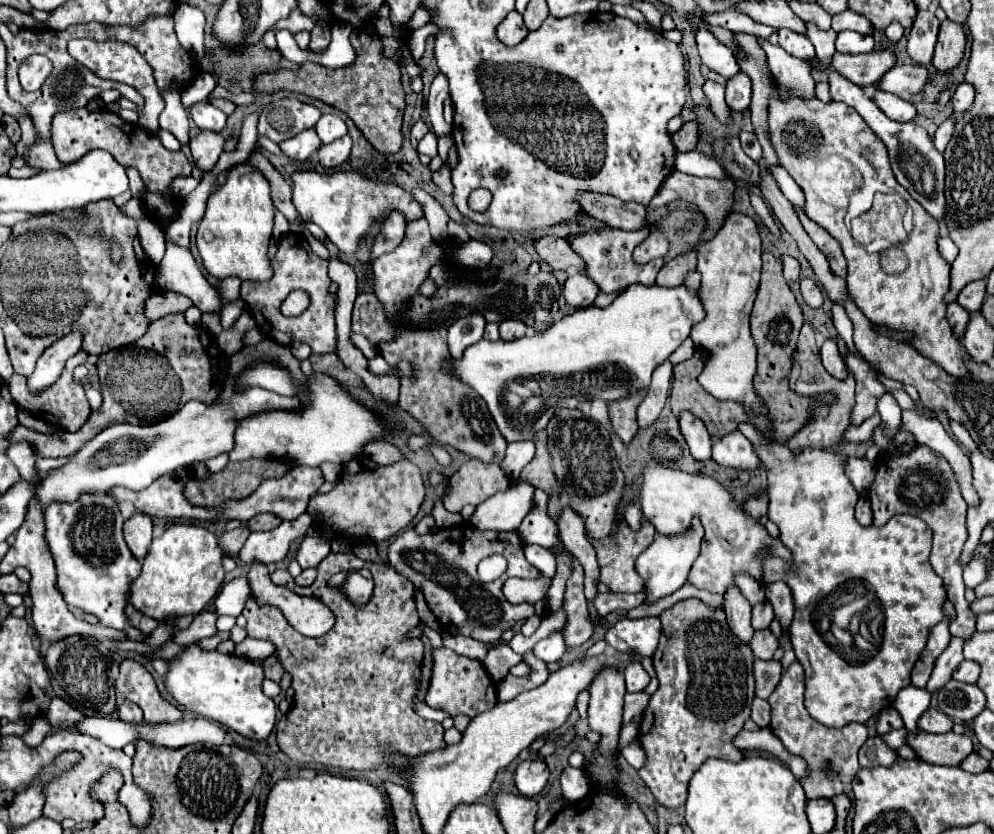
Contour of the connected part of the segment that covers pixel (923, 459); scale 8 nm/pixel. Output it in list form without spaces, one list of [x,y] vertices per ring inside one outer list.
[[[916,444],[910,452],[886,454],[876,464],[876,480],[868,490],[868,498],[874,512],[874,526],[884,526],[894,514],[912,514],[926,522],[926,526],[934,532],[930,564],[934,572],[944,580],[944,588],[948,592],[948,600],[954,604],[956,620],[950,624],[950,634],[962,640],[970,640],[972,632],[976,632],[976,614],[964,598],[964,582],[962,582],[962,566],[958,562],[962,546],[968,538],[966,532],[966,500],[962,498],[960,484],[950,462],[934,452],[928,446]]]

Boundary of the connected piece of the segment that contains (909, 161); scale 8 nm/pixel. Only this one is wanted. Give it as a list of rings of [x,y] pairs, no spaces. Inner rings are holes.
[[[806,24],[808,32],[806,36],[810,38],[810,42],[816,48],[816,60],[825,67],[825,72],[828,75],[828,83],[831,97],[834,101],[844,102],[848,106],[854,108],[864,120],[866,124],[874,130],[874,134],[888,146],[890,152],[890,162],[892,162],[892,170],[896,174],[896,180],[926,208],[926,212],[936,218],[938,222],[944,220],[946,214],[946,198],[944,198],[944,158],[942,154],[934,148],[928,132],[920,126],[916,126],[914,122],[894,122],[890,120],[874,102],[868,97],[863,88],[853,84],[831,66],[832,56],[834,56],[834,40],[838,36],[838,32],[834,30],[820,30],[814,24]]]

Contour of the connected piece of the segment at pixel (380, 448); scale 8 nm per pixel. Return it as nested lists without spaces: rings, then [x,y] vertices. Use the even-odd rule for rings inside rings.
[[[378,440],[376,444],[366,444],[364,454],[376,464],[396,464],[396,462],[406,460],[406,456],[394,444],[384,442],[384,440]]]

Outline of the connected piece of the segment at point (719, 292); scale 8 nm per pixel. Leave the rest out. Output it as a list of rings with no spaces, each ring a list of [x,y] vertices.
[[[740,212],[728,214],[722,228],[712,240],[704,240],[696,248],[698,272],[702,274],[700,298],[704,298],[706,318],[692,326],[690,338],[696,346],[708,348],[710,358],[698,382],[718,400],[744,400],[748,410],[756,410],[752,396],[752,378],[756,372],[756,346],[750,338],[750,310],[760,282],[762,240],[758,224]]]

